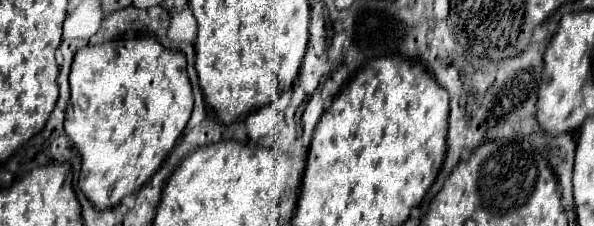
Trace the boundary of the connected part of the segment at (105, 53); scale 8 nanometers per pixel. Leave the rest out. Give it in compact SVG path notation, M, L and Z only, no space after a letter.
M120 38L100 46L80 48L70 70L70 100L64 118L64 132L82 158L80 188L96 210L108 210L126 194L142 188L182 136L192 116L192 88L182 52L166 50L156 38Z

